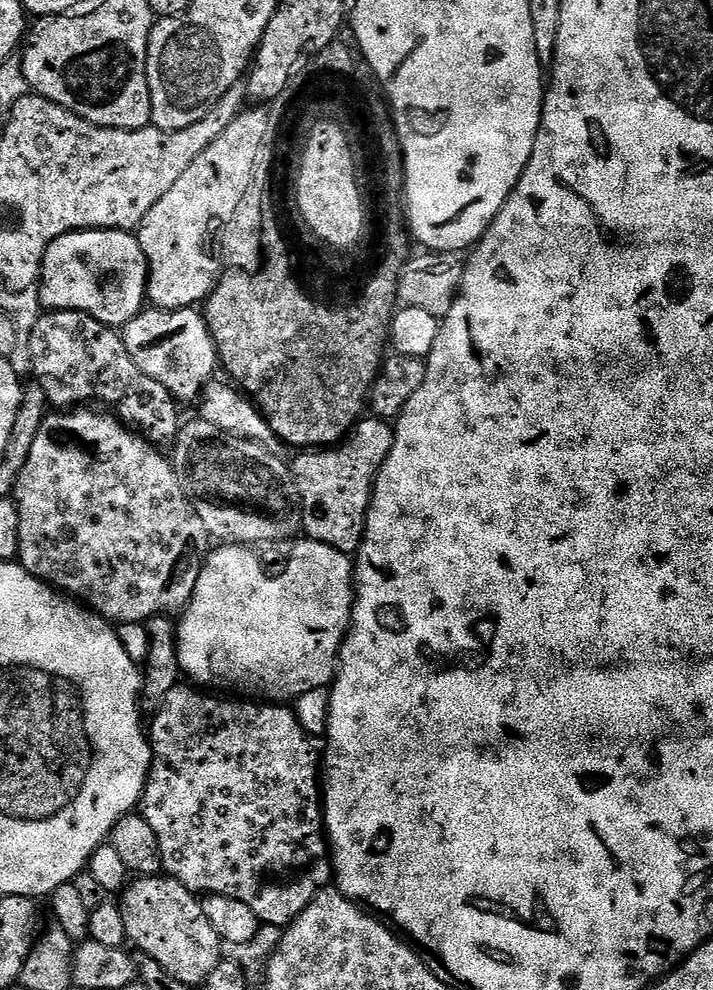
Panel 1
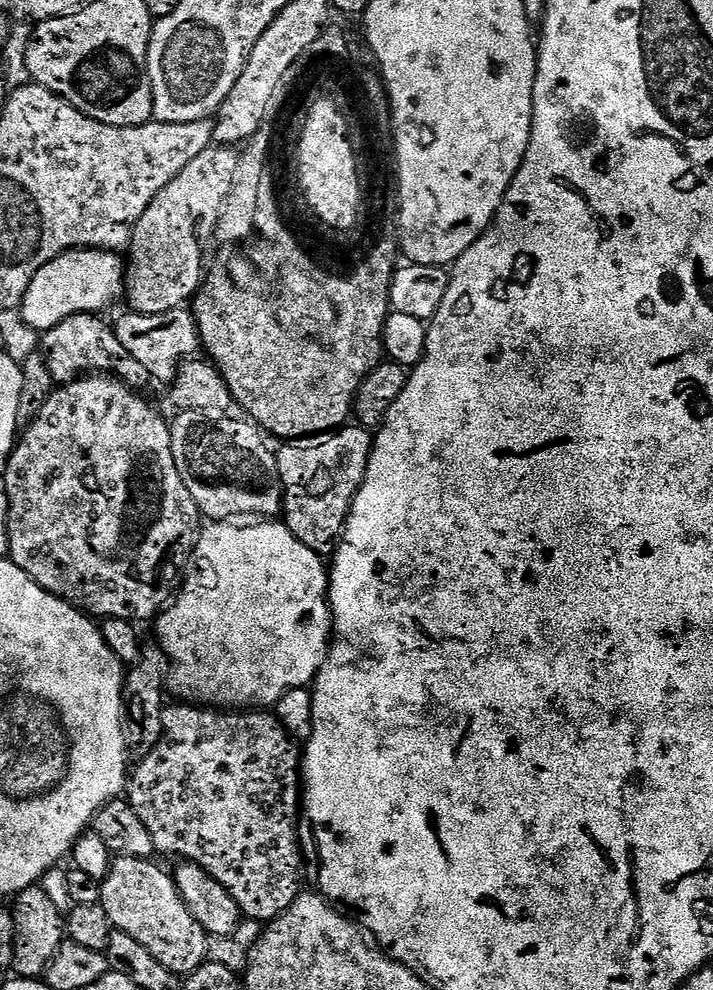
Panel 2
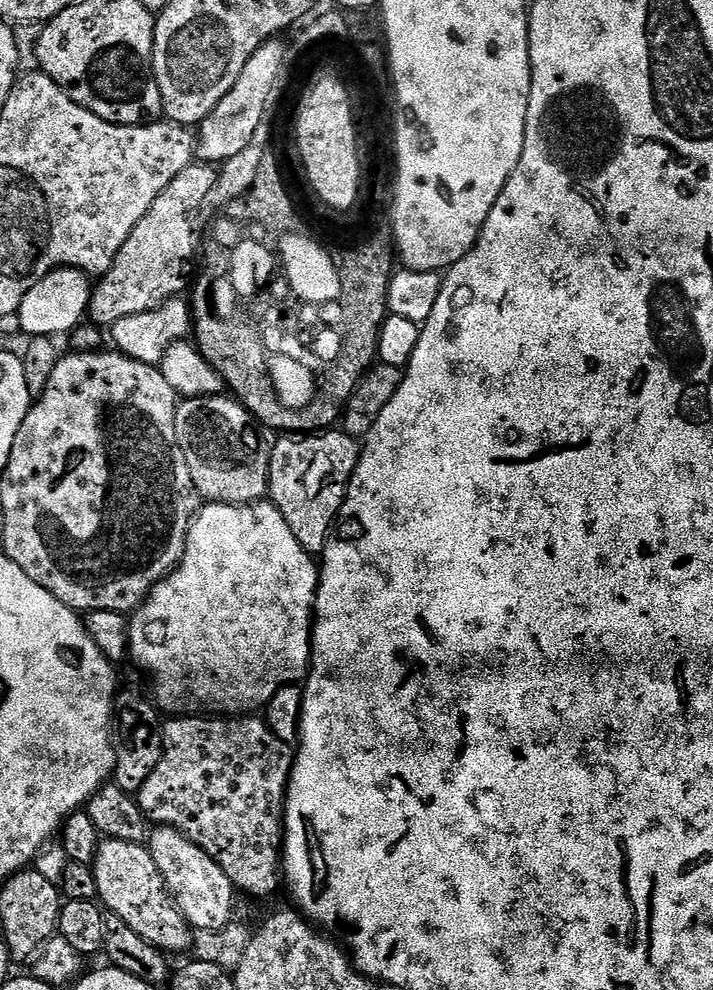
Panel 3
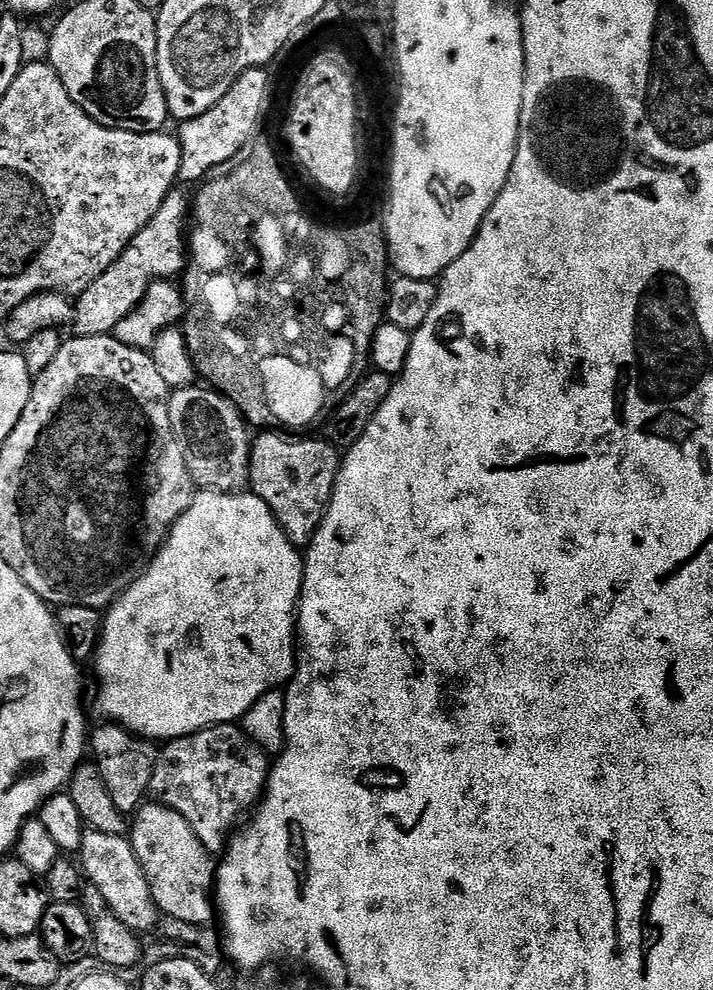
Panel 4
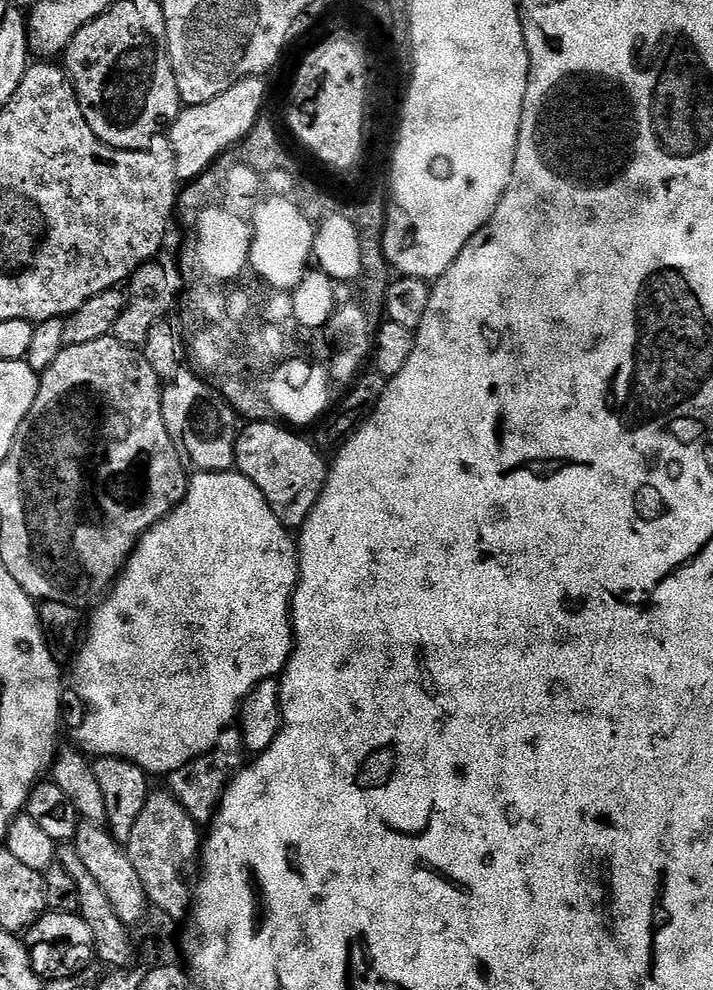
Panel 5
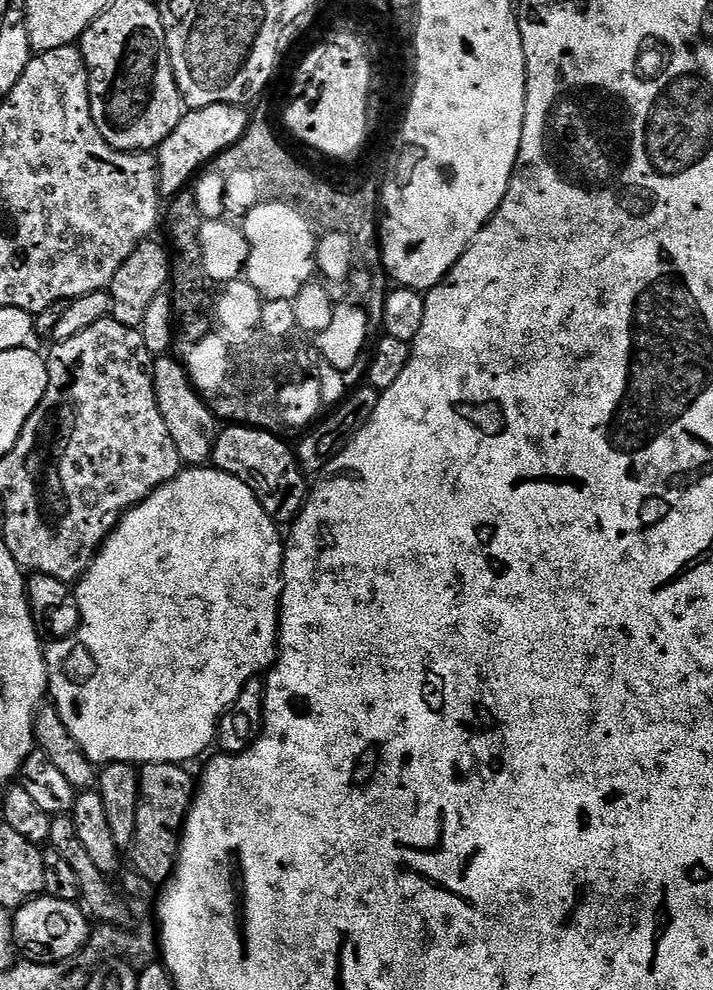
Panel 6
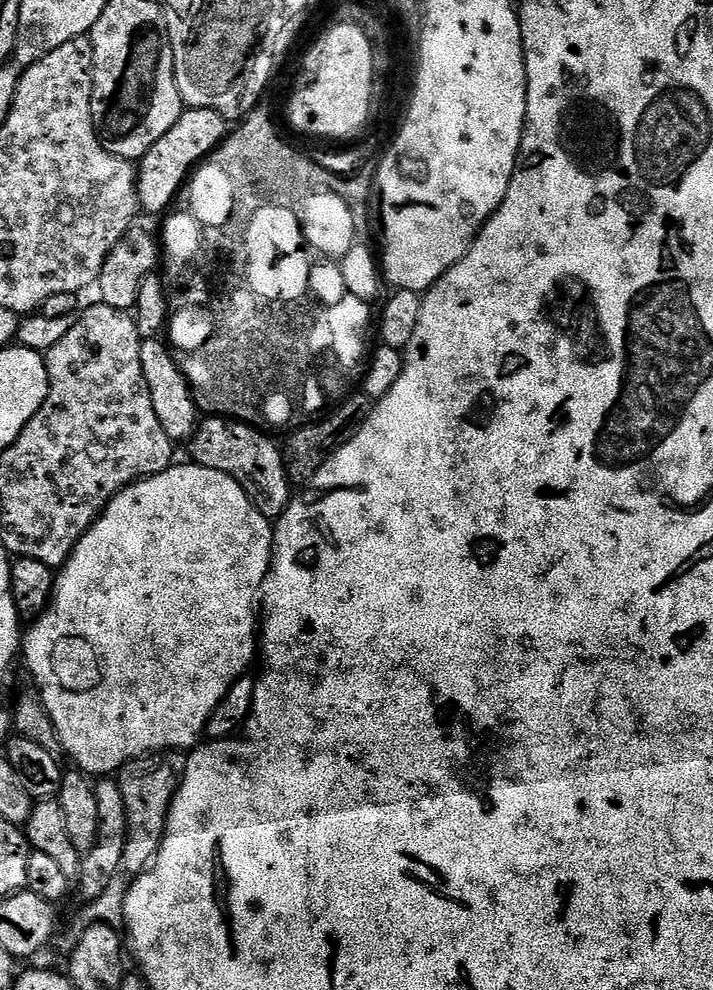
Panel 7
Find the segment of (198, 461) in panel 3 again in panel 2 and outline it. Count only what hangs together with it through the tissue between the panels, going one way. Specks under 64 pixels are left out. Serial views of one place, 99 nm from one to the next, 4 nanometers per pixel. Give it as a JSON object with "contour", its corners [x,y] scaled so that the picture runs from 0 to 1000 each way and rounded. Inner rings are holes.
{"contour":[[[254,415],[248,420],[252,421],[247,425],[243,423],[238,428],[244,467],[250,467],[255,487],[261,487],[261,495],[266,495],[266,503],[272,503],[279,511],[282,522],[297,527],[320,527],[327,523],[337,523],[331,521],[387,523],[394,520],[398,492],[390,479],[387,457],[376,454],[377,445],[366,433],[342,422],[324,424],[327,421],[320,418]]]}

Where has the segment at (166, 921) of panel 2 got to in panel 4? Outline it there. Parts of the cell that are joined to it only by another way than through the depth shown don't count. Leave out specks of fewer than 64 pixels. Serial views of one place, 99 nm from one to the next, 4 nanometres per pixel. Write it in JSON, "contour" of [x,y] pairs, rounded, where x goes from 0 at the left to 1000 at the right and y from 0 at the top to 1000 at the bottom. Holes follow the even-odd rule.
{"contour":[[[123,836],[112,852],[109,872],[118,879],[128,896],[136,897],[149,907],[149,911],[171,931],[192,943],[203,943],[219,933],[222,918],[213,906],[210,891],[194,871],[180,844],[143,842],[137,838]]]}

